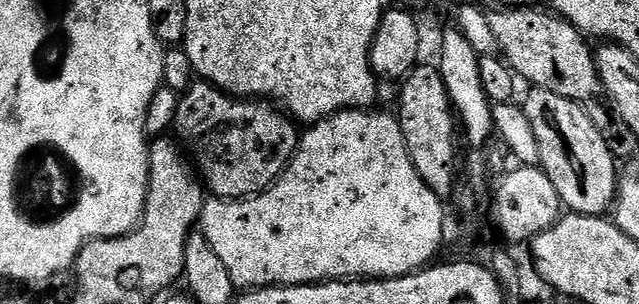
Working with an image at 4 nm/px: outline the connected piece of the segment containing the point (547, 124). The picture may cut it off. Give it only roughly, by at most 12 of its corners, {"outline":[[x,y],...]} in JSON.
{"outline":[[533,87],[541,170],[572,214],[614,206],[619,163],[581,104]]}

